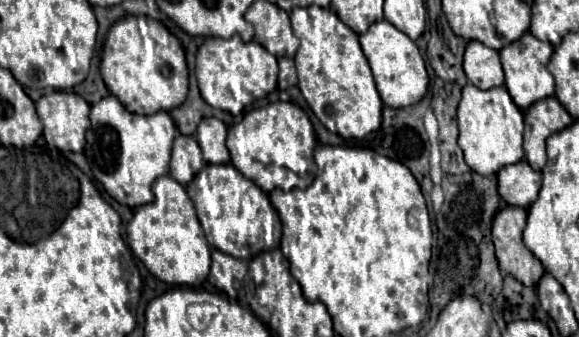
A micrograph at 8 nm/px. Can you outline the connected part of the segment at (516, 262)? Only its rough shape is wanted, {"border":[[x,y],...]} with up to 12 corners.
{"border":[[504,206],[492,224],[500,270],[536,286],[542,262],[524,246],[526,210]]}

